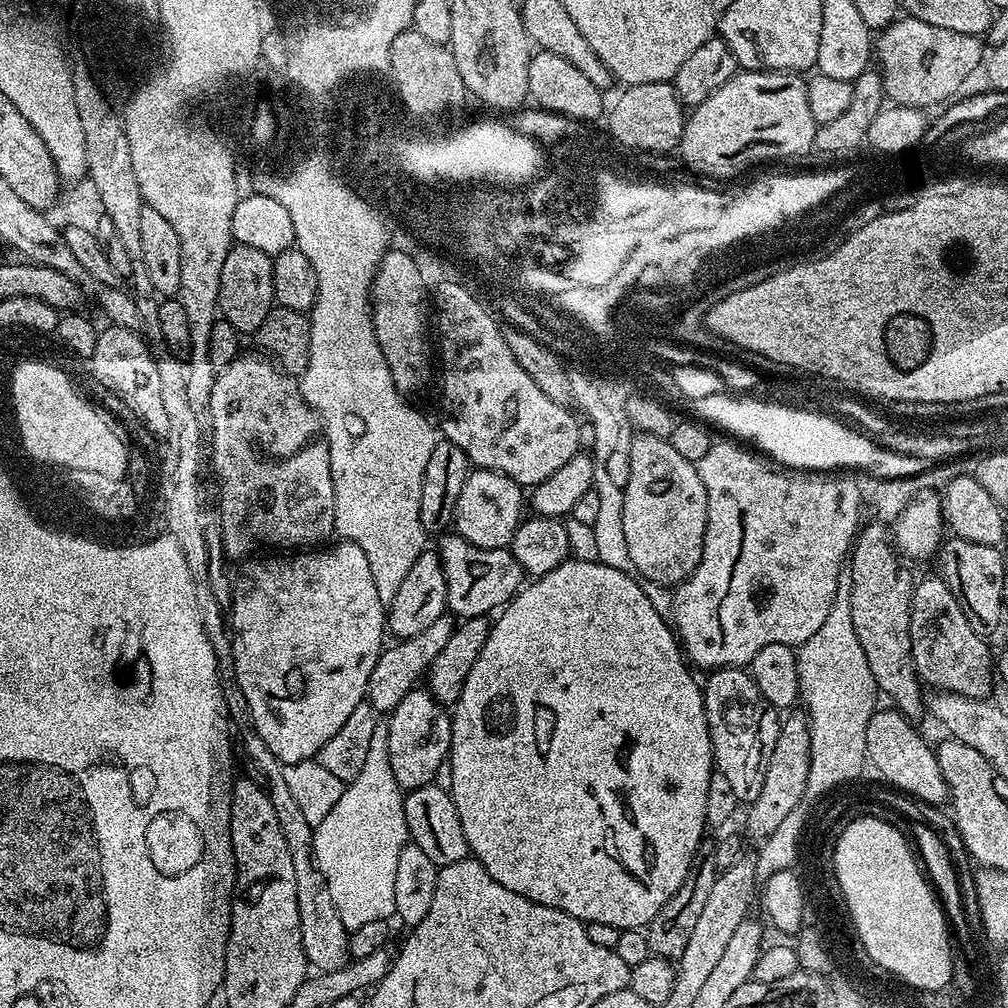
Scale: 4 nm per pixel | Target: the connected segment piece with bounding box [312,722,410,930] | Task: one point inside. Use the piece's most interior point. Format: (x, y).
(356, 847)

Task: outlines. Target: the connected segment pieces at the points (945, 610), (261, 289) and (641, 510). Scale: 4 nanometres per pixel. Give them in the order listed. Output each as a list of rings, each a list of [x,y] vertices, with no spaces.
[[[943,575],[928,576],[917,583],[912,590],[912,605],[910,606],[910,642],[912,643],[912,657],[916,674],[929,689],[941,692],[953,692],[959,696],[969,696],[975,700],[991,697],[992,680],[994,684],[994,652],[988,649],[989,641],[979,636],[970,622],[966,622],[966,614],[954,598]]]
[[[236,244],[226,254],[226,262],[222,266],[222,282],[218,290],[218,312],[241,334],[255,334],[262,322],[266,322],[266,314],[270,314],[276,304],[272,261],[273,257],[267,256],[262,250],[254,250],[254,246],[241,244]]]
[[[635,433],[627,447],[630,458],[630,474],[623,488],[622,523],[632,564],[643,579],[663,586],[678,586],[692,576],[701,561],[705,530],[708,525],[708,495],[705,483],[698,474],[696,464],[682,457],[667,437]]]

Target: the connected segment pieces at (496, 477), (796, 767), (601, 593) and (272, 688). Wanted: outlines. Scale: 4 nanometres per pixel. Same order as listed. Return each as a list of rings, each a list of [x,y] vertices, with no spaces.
[[[476,468],[469,471],[466,482],[462,482],[462,494],[458,494],[452,515],[452,528],[455,535],[476,548],[485,548],[491,552],[495,548],[507,549],[512,543],[516,527],[525,515],[524,506],[526,510],[526,492],[523,487],[500,472]]]
[[[800,710],[789,711],[780,721],[778,742],[774,742],[774,750],[770,750],[762,791],[758,793],[758,798],[747,805],[748,817],[744,820],[744,828],[750,839],[755,842],[769,840],[774,830],[778,830],[778,826],[785,820],[786,814],[801,807],[800,799],[805,799],[808,790],[811,757],[812,732],[808,729],[808,717]]]
[[[590,558],[590,560],[566,559],[544,576],[535,577],[531,582],[525,583],[520,591],[503,608],[499,609],[495,619],[491,621],[488,629],[486,646],[482,646],[482,654],[478,654],[478,659],[474,661],[474,667],[470,670],[470,675],[466,677],[466,682],[462,686],[462,694],[450,712],[452,718],[452,750],[450,753],[450,761],[453,766],[452,801],[458,810],[458,818],[462,822],[462,834],[466,834],[468,851],[480,861],[480,864],[495,880],[502,882],[502,886],[506,886],[506,890],[514,890],[514,894],[522,894],[522,898],[530,898],[542,906],[557,908],[570,914],[576,920],[582,920],[588,924],[606,922],[606,926],[614,926],[621,930],[625,928],[643,929],[654,918],[654,914],[658,914],[658,910],[662,910],[664,903],[676,893],[678,886],[682,886],[692,861],[696,859],[700,851],[701,843],[705,839],[704,828],[706,829],[708,824],[706,790],[710,790],[710,778],[714,771],[714,745],[706,722],[704,693],[698,680],[696,684],[695,678],[692,677],[693,669],[682,651],[682,645],[675,631],[670,627],[669,621],[654,610],[648,593],[640,588],[640,580],[628,577],[622,570],[601,564],[596,558]]]
[[[336,542],[333,548],[321,547],[319,550],[300,550],[295,554],[268,554],[265,560],[248,558],[243,561],[244,569],[240,577],[235,577],[234,587],[231,589],[230,635],[232,640],[234,670],[236,682],[245,696],[248,713],[251,716],[252,727],[265,742],[265,745],[276,755],[280,763],[298,763],[310,760],[316,753],[338,734],[338,729],[350,718],[354,706],[365,703],[367,697],[367,683],[370,682],[371,671],[378,662],[386,641],[386,606],[382,598],[378,598],[378,589],[374,587],[374,577],[370,575],[370,562],[366,554],[356,544]]]

